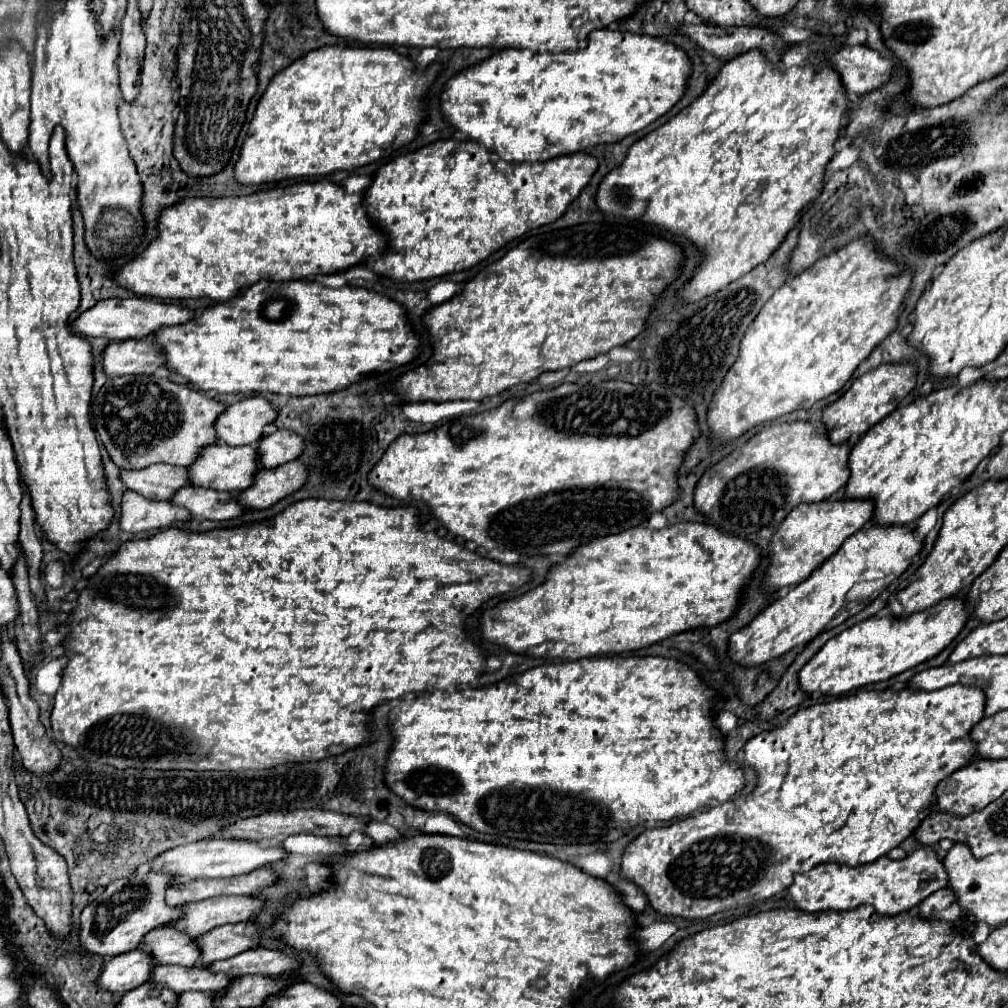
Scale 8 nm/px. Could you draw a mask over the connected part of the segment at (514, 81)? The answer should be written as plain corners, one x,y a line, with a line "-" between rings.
597,29
591,31
587,37
587,47
585,49
575,49
575,51
547,51
547,53
531,53
531,51
519,51
519,49
501,49
497,53
493,53
491,57
469,65
465,69
461,69
459,73
455,73
445,85
443,91
439,95
439,107
441,107
441,115
443,119
455,127
457,131
465,133
467,139
481,143
483,147
487,147
487,151
497,153
501,159
509,161
509,163
525,163
525,161
547,161
551,157
559,157
565,153
577,153
585,147
593,147
599,143
615,143
621,141
625,135
635,133
643,127
647,127
649,123
653,123
655,119
659,119
661,115
665,115
683,95
685,91
685,83
687,77
691,75
691,67
689,67
689,59
687,55
671,45
665,43
661,39
649,37
649,35
637,35
637,33
627,33
627,31
617,31
617,29

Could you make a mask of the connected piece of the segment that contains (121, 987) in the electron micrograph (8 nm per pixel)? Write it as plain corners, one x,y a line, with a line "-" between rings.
141,949
127,951
123,955
115,955
107,959
101,967
101,973
97,977
99,989
123,995
129,989
135,989
149,981
149,973
153,967
153,959
149,953

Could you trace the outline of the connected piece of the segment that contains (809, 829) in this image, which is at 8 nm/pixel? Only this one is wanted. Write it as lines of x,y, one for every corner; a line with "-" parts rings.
943,687
937,691
857,691
853,695
847,695
843,699
833,699
829,703
817,703
811,707
799,709
795,715
789,717
789,721
781,727
775,727
771,731
763,731
755,737
751,737
745,747
739,753
739,761
743,767
753,767
757,773
757,785
753,793
741,795
737,799
729,799
713,809
707,809
695,817
687,817
683,821
675,821
669,827
653,827
643,831
637,839
633,839
623,855
621,855
621,877
637,883
645,895
649,897
651,907
661,915
673,915
673,917
709,917
713,913
733,909
737,905
747,905
753,901
767,899
785,887
793,883
793,875
805,873
821,863
837,863
837,865
865,865
871,863
883,855
887,855
891,849
899,847
899,843
909,837
915,827
929,815
929,807
933,803
935,787
941,779
951,775
953,771
967,765
975,753
975,745
969,741
969,731
973,725
977,725
983,719
983,693
973,691
973,687

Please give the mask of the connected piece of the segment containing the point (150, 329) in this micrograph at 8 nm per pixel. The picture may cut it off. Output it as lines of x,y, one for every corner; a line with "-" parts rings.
129,297
129,299
103,299
91,309
83,311
75,323
73,329
79,335
85,337
105,337
109,341
125,341
125,339
141,339
145,335
153,335
159,327
169,325
181,325
187,323
193,317
193,311
183,305
171,305
171,303
159,303
145,297

